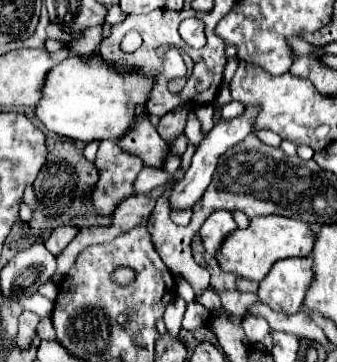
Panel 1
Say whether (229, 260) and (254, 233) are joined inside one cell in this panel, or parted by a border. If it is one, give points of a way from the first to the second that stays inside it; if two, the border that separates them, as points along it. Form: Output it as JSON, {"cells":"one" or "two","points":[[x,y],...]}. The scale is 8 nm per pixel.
{"cells":"one","points":[[239,245]]}

